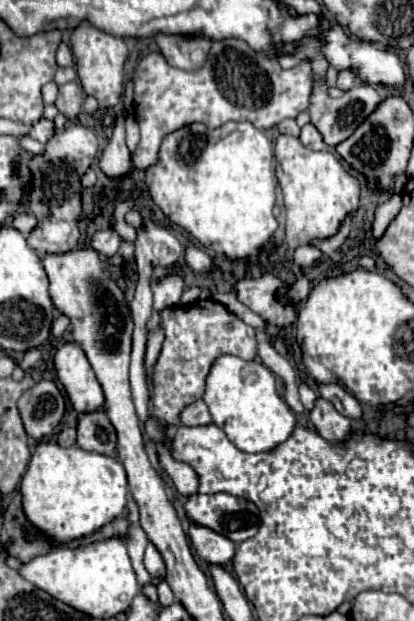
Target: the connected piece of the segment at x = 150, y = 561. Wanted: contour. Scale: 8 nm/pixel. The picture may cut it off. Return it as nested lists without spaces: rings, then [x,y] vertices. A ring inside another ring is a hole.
[[[150,542],[148,546],[146,546],[146,552],[144,552],[144,568],[152,574],[152,576],[164,576],[164,572],[166,572],[166,566],[164,566],[164,562],[162,562],[162,556],[158,554],[158,550],[156,550],[156,546]]]

